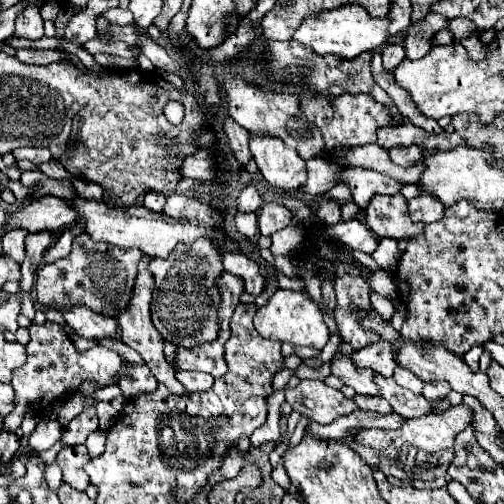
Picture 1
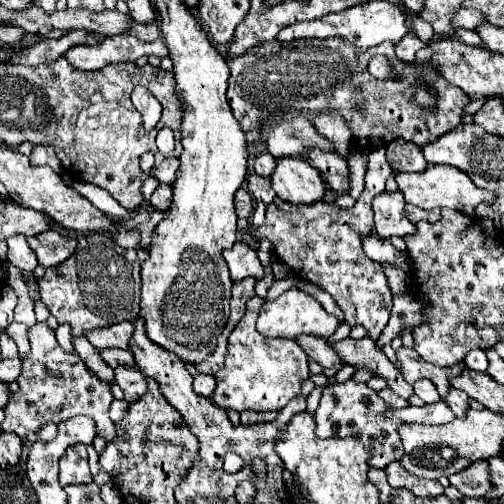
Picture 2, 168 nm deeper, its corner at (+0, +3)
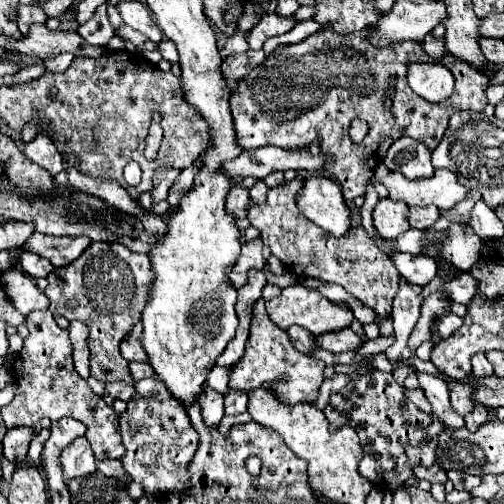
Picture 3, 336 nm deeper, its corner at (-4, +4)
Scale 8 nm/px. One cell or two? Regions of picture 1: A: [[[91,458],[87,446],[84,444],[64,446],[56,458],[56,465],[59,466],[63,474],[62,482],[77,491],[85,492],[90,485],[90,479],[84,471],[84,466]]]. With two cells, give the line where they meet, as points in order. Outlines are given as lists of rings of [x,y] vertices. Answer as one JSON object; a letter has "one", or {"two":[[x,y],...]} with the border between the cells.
{"A":"one"}

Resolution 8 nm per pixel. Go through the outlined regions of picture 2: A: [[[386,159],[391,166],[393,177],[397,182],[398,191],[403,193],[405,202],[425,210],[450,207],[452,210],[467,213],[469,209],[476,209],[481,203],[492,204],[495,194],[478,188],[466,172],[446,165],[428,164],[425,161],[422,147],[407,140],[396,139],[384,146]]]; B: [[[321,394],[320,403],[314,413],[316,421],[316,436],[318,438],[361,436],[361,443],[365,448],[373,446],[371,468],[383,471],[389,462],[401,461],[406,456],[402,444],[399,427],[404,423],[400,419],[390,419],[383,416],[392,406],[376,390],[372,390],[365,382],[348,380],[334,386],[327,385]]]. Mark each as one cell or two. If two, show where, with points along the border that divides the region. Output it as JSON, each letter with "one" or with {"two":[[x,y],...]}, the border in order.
{"A":{"two":[[428,164],[422,172],[395,173]]},"B":"one"}

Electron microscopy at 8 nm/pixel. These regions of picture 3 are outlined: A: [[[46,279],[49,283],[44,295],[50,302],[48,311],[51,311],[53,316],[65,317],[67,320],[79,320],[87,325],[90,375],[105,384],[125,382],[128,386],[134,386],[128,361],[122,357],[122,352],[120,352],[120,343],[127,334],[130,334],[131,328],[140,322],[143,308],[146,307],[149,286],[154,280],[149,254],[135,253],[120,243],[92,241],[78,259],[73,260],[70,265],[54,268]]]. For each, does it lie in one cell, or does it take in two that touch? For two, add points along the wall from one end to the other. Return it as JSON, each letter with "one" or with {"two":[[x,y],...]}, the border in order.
{"A":"one"}

